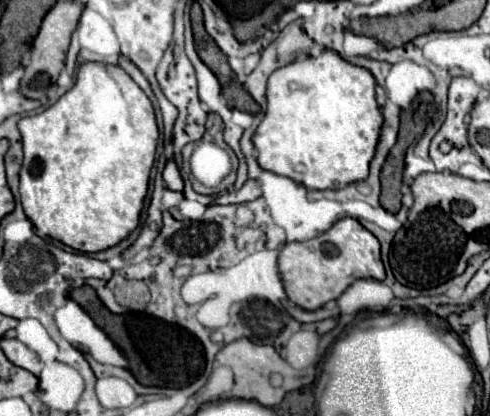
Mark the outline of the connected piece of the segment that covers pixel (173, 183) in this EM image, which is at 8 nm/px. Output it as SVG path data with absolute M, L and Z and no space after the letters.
M173 160L167 162L165 170L163 170L163 180L167 184L169 190L175 190L175 192L181 192L183 190L183 180L181 180L181 174L179 174L179 168Z

